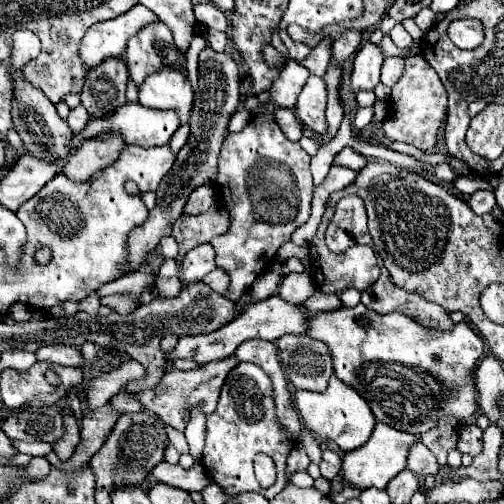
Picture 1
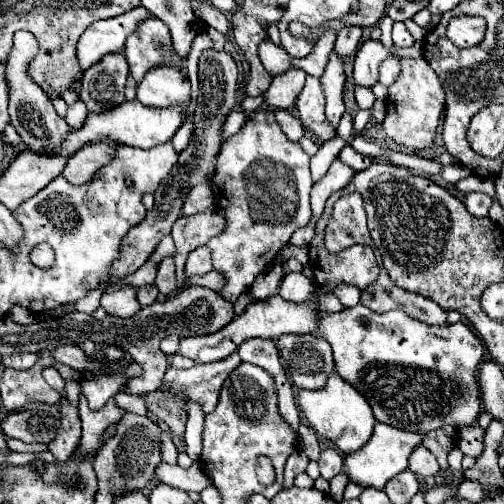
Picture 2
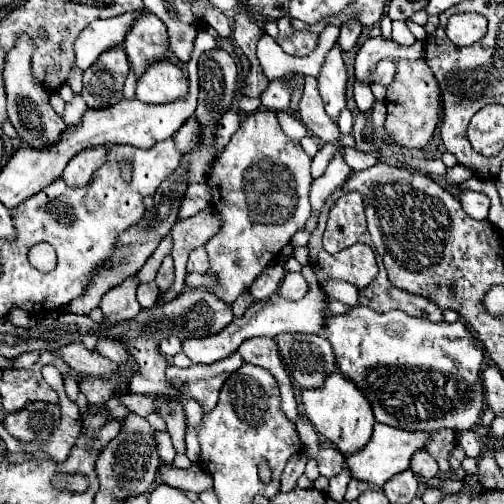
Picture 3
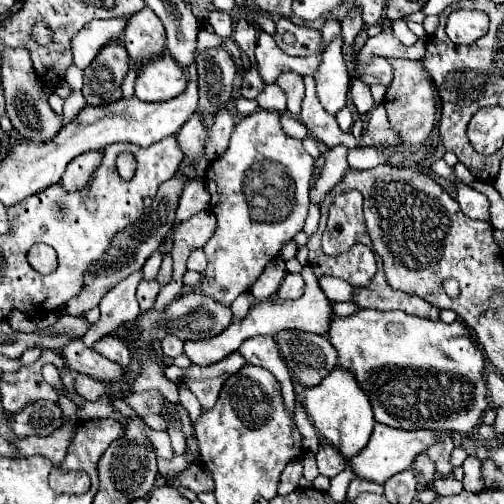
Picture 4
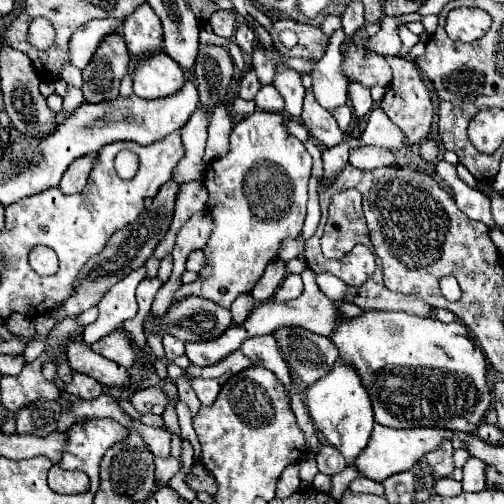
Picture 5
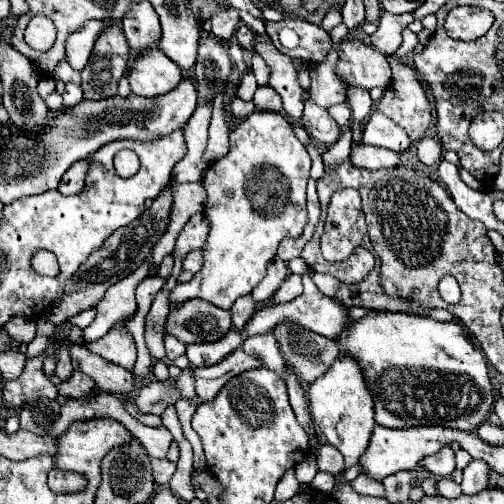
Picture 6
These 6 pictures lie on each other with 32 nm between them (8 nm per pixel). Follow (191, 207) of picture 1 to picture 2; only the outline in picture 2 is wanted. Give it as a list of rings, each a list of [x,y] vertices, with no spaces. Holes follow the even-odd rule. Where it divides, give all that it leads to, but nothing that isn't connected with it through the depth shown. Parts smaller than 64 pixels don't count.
[[[200,184],[196,188],[190,190],[188,200],[184,202],[182,214],[184,216],[192,216],[192,214],[200,214],[204,210],[208,210],[214,204],[214,196],[212,196],[212,188],[210,184]]]

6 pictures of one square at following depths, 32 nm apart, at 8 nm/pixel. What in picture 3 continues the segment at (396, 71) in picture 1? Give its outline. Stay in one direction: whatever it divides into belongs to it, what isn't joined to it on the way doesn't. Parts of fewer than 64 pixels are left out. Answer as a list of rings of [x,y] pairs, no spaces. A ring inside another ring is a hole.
[[[380,60],[376,66],[376,82],[382,86],[390,86],[396,76],[396,62],[394,60]]]

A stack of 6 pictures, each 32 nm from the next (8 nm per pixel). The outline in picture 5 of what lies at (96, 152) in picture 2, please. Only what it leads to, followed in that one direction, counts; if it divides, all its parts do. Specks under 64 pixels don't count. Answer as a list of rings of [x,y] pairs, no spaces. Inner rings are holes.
[[[86,154],[86,156],[76,158],[74,164],[70,164],[62,176],[62,182],[60,182],[62,192],[68,192],[68,194],[80,192],[86,186],[86,180],[88,180],[96,162],[98,162],[96,154]]]

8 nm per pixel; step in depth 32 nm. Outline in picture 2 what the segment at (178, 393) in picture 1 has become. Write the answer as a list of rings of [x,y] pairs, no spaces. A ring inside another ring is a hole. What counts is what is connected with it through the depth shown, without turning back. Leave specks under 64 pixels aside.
[[[232,354],[224,360],[218,360],[218,362],[196,364],[194,368],[188,368],[188,370],[178,370],[178,368],[170,366],[166,370],[166,376],[164,376],[164,386],[158,392],[142,394],[142,398],[144,398],[144,402],[146,402],[146,406],[152,414],[156,414],[160,420],[164,420],[174,430],[176,436],[182,436],[184,434],[184,424],[186,424],[186,404],[188,402],[198,402],[204,412],[210,412],[218,402],[222,382],[238,366],[240,366],[240,358],[236,354]]]

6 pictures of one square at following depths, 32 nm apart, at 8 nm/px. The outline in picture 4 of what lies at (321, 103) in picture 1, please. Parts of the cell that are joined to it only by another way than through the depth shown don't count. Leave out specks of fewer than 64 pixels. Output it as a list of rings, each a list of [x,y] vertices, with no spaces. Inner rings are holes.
[[[304,76],[304,84],[306,84],[306,96],[302,100],[300,120],[310,130],[310,134],[314,138],[322,140],[326,146],[338,146],[338,144],[344,144],[348,148],[360,146],[360,142],[356,142],[356,138],[352,134],[344,134],[338,128],[336,118],[330,116],[322,108],[320,100],[316,96],[316,80],[312,76]]]

